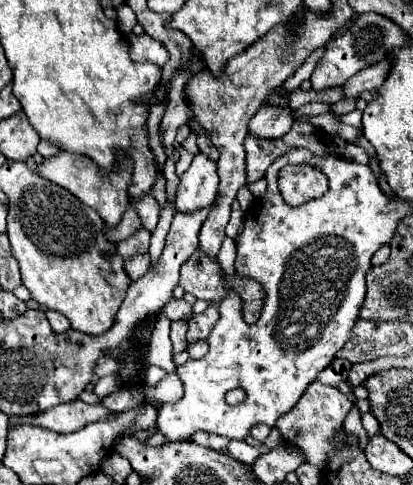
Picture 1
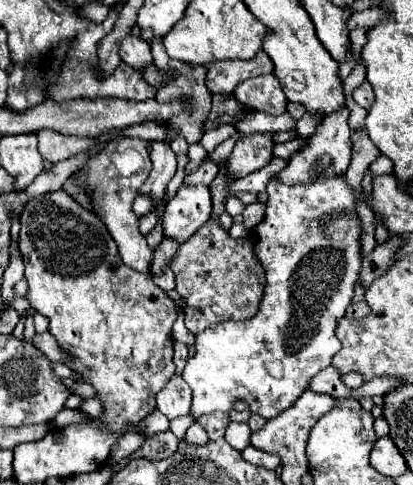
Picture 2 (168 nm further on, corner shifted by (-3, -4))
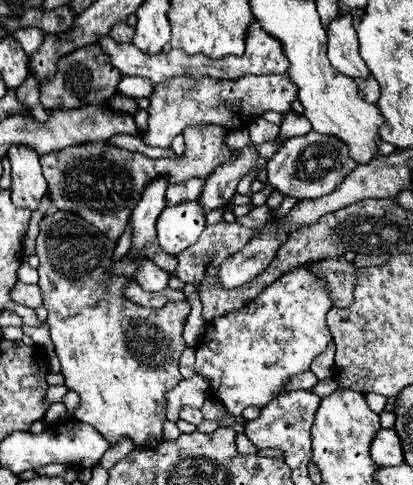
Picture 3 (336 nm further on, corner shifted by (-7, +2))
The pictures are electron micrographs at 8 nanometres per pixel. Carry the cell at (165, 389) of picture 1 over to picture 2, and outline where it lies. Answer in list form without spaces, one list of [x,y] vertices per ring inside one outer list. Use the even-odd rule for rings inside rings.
[[[173,376],[163,390],[157,394],[157,410],[161,410],[169,420],[189,414],[191,408],[191,388],[181,376]]]

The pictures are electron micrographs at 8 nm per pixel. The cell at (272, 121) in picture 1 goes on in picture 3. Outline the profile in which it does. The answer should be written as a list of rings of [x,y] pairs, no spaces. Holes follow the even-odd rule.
[[[247,146],[237,152],[235,160],[231,164],[219,166],[205,182],[203,192],[199,196],[199,204],[205,212],[225,208],[233,194],[237,192],[237,184],[243,174],[247,174],[257,162],[257,152],[253,146]]]

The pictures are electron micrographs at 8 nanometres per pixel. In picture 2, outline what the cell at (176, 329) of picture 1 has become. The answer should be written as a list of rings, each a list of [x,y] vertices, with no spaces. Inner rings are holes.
[[[173,342],[173,350],[175,350],[175,356],[173,356],[173,362],[175,362],[175,372],[181,374],[183,372],[183,366],[187,362],[187,346],[183,342]]]

